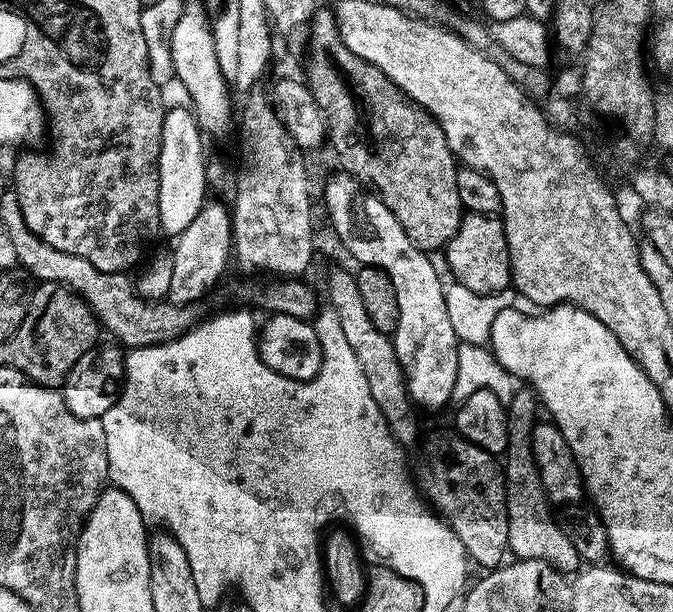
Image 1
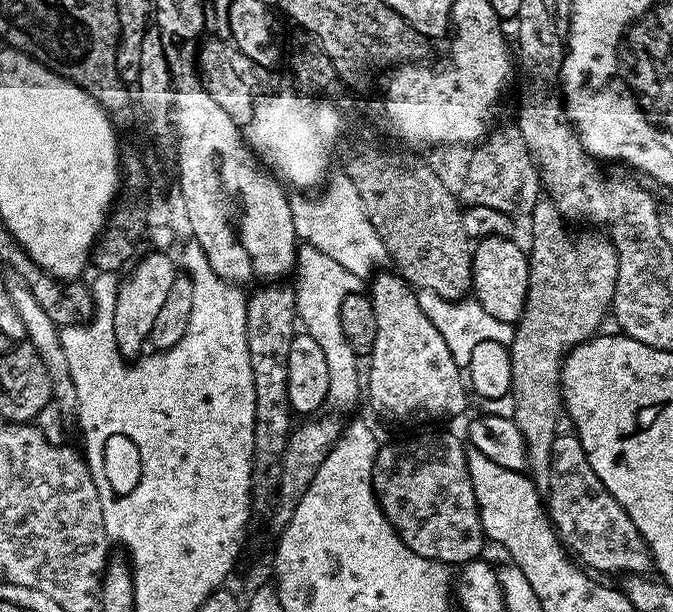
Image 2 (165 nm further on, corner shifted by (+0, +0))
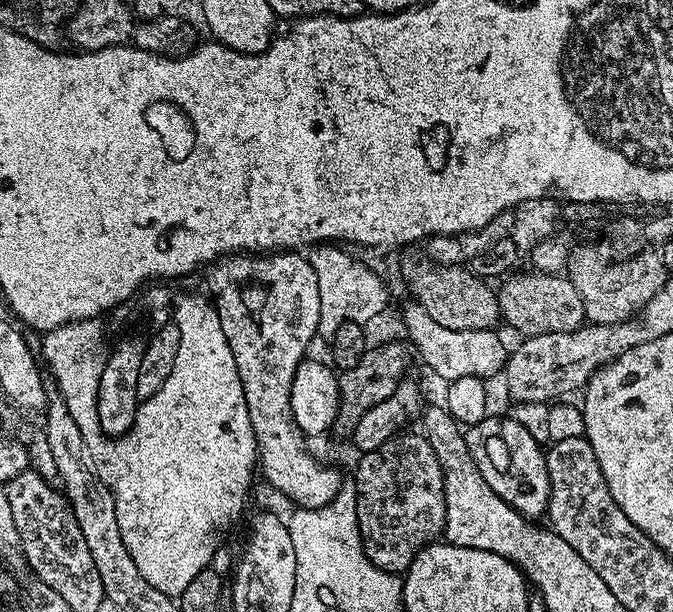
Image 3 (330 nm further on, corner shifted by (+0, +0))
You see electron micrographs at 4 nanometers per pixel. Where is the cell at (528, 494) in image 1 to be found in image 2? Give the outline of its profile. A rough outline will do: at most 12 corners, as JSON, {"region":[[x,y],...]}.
{"region":[[531,217],[528,293],[510,358],[537,485],[552,482],[566,353],[601,331],[611,239]]}

